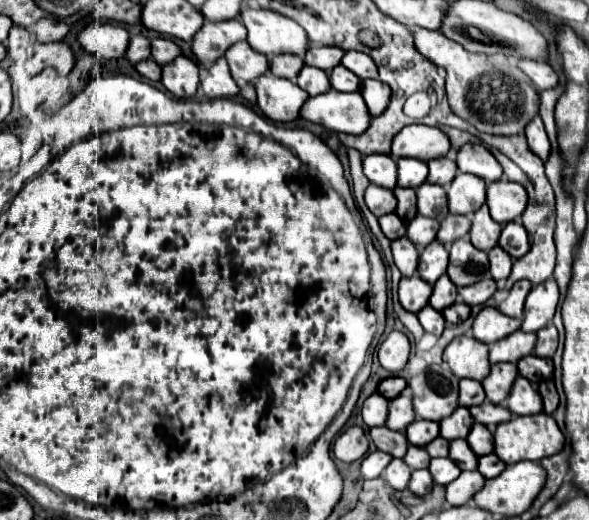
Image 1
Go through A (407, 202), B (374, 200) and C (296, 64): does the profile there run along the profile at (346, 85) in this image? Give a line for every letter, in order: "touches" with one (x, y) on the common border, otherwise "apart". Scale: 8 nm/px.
A: apart
B: apart
C: apart

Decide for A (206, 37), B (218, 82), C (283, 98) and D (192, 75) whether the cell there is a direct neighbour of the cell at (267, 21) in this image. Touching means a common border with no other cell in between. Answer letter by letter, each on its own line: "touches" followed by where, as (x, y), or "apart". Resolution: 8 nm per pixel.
A: touches (245, 27)
B: apart
C: apart
D: apart

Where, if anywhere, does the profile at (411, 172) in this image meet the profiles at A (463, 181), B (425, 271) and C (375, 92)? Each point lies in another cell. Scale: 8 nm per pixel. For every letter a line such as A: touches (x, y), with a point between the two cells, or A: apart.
A: apart
B: apart
C: apart

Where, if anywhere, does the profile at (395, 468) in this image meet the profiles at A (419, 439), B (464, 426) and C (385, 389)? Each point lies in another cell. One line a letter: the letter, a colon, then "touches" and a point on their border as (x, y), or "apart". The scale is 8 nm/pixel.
A: apart
B: apart
C: apart

